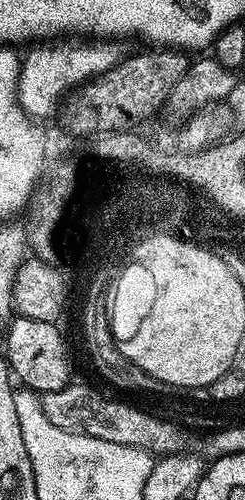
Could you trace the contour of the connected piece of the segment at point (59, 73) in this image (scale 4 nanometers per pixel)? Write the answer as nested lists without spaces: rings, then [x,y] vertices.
[[[52,40],[47,44],[36,44],[31,47],[32,50],[27,55],[23,55],[20,63],[20,79],[18,80],[18,96],[22,108],[34,120],[40,118],[48,118],[57,113],[58,104],[56,101],[60,97],[71,95],[77,88],[83,87],[85,84],[99,79],[106,75],[113,66],[121,61],[122,55],[115,41],[112,40]]]

